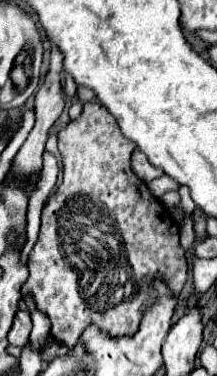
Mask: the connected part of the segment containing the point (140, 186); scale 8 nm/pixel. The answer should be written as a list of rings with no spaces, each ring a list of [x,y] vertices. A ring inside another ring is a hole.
[[[84,103],[82,115],[58,133],[62,183],[42,209],[42,227],[28,255],[30,277],[22,285],[22,297],[32,297],[36,309],[48,315],[52,337],[66,347],[74,345],[82,329],[90,323],[100,325],[110,335],[136,333],[142,313],[154,301],[152,279],[162,275],[174,293],[180,293],[188,279],[188,261],[180,245],[180,227],[166,207],[150,193],[146,183],[132,171],[130,157],[134,149],[136,145],[122,137],[118,121],[100,103]]]

